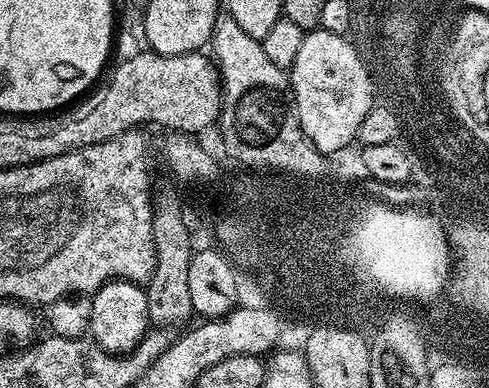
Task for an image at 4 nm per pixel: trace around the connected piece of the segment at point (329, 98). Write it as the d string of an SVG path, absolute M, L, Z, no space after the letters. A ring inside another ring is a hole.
M323 27L304 33L302 45L291 67L291 104L297 113L297 122L303 134L320 152L326 154L340 147L352 145L357 140L359 126L363 126L363 118L372 110L372 86L366 79L367 69L361 61L361 53L357 51L354 41L339 33L328 32Z

